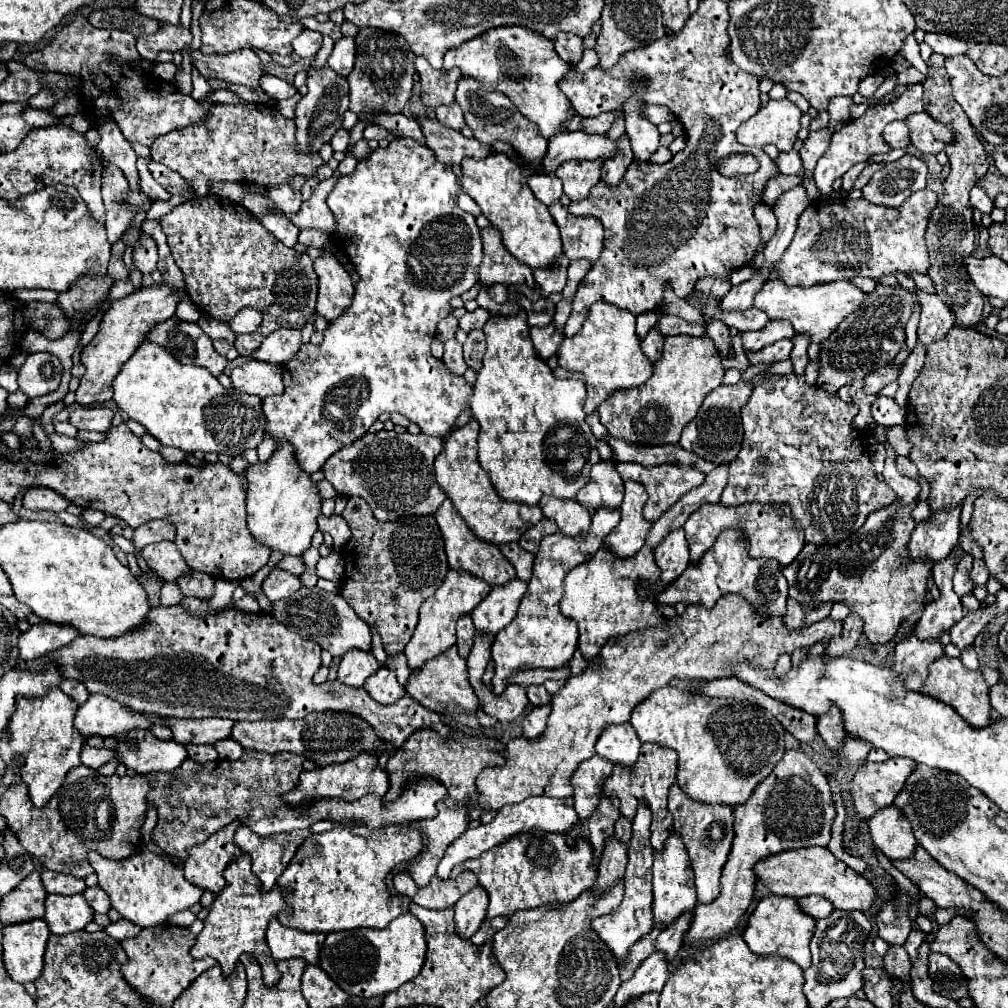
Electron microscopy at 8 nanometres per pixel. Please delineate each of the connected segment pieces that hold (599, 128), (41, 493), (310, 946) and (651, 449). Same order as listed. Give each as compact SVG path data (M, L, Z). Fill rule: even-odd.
M622 110L603 112L597 118L589 118L589 120L585 118L583 130L587 130L587 132L607 132L611 128L611 124L620 116L623 116Z
M35 486L31 488L25 498L23 498L23 506L29 510L51 510L51 512L61 512L69 506L69 500L63 498L63 494L51 490L51 488L41 488Z
M277 920L271 922L267 928L267 944L275 962L289 960L289 958L303 958L307 964L319 962L319 952L323 946L325 936L319 932L299 932L281 926Z
M607 438L607 442L611 444L617 462L635 462L645 468L659 466L659 464L673 464L681 468L695 468L703 474L709 474L711 470L717 468L715 462L697 458L695 454L679 448L679 444L675 446L627 446L627 442L615 442L615 438Z

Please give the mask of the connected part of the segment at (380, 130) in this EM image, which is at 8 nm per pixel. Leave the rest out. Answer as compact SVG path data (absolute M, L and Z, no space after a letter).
M377 124L375 126L367 126L365 132L363 132L363 138L367 138L367 140L375 138L375 140L387 140L387 142L397 140L397 136L393 132L389 132L389 130L385 130L383 126L377 126Z

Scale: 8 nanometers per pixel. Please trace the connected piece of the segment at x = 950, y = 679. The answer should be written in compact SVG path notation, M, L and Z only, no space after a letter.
M941 656L929 666L929 676L921 690L925 696L931 696L935 700L945 702L951 706L965 722L971 722L973 728L985 728L991 724L991 704L989 704L989 686L983 680L983 674L979 670L967 670L961 662L961 658L947 658Z

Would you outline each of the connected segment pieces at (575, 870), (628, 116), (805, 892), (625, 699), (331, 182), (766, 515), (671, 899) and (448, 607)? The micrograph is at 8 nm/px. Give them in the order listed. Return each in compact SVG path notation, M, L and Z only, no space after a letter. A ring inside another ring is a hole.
M519 834L519 838L511 842L503 842L503 846L483 852L477 860L459 864L451 872L451 878L457 878L463 870L475 872L479 886L483 886L489 896L487 920L495 916L511 916L517 910L549 904L561 906L563 902L577 898L581 892L591 890L597 880L597 870L591 870L591 846L577 838L577 844L571 848L563 834Z
M625 102L625 126L633 148L633 160L649 162L651 154L659 148L659 132L647 118L643 118L641 108L641 102Z
M799 848L799 850L785 850L775 856L761 860L755 866L755 874L769 886L769 890L777 896L791 896L803 898L811 894L819 894L827 898L833 908L839 910L861 910L869 912L877 900L877 892L873 884L851 870L845 862L837 860L827 848Z
M727 596L719 598L711 610L687 606L681 616L675 616L665 626L665 632L667 638L663 644L659 644L657 630L635 630L635 634L625 634L623 638L605 644L599 654L599 664L587 666L579 676L571 676L565 686L553 694L545 732L535 742L527 742L523 736L511 740L507 744L507 762L501 768L487 768L477 778L477 804L485 810L499 810L539 794L569 798L573 796L571 776L583 760L589 760L595 754L595 742L601 732L609 724L629 722L631 710L653 690L669 686L673 678L689 682L731 678L731 666L745 662L771 670L777 656L785 652L791 654L795 648L813 646L815 642L841 634L841 622L825 618L819 624L787 630L781 620L767 622L767 618L757 618L743 598Z
M329 178L325 182L319 182L313 196L303 202L299 214L287 216L293 224L297 224L299 228L315 228L315 230L323 230L327 232L327 236L333 238L333 234L337 232L337 220L333 216L333 212L327 208L327 194L333 190L335 186L335 178Z
M755 502L735 506L735 508L725 508L719 504L707 504L707 506L701 506L697 512L693 512L689 516L689 520L685 522L685 538L687 538L689 554L691 554L689 564L697 564L701 560L701 556L715 544L719 534L723 530L729 530L729 528L741 532L749 540L749 548L747 548L749 556L775 558L775 560L779 560L781 566L791 564L795 560L795 556L801 552L801 548L805 546L805 538L803 538L803 534L799 534L793 528L793 518L791 518L787 508L775 510L767 504L755 504Z
M671 834L669 842L665 842L663 852L655 852L653 862L653 922L657 926L671 926L681 914L693 910L697 904L695 886L693 886L693 870L687 858L687 850L677 834Z
M449 570L447 578L443 580L443 584L439 586L439 590L427 598L427 602L421 604L421 616L419 616L419 624L415 628L413 638L409 640L409 644L405 646L405 656L409 662L409 668L413 674L419 674L423 664L431 658L435 658L437 654L445 652L449 646L455 644L455 624L461 616L471 614L471 610L491 592L491 588L487 586L487 582L467 574L467 572L455 572Z

